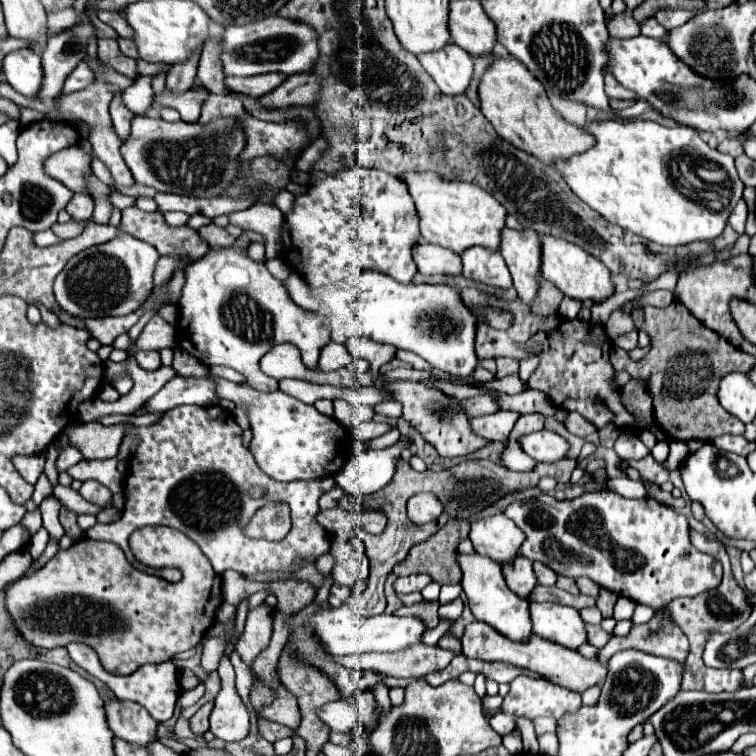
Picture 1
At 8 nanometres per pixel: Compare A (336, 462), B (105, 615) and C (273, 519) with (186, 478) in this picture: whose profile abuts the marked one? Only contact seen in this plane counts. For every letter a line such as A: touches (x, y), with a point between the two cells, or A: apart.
A: touches (277, 479)
B: touches (150, 566)
C: touches (256, 512)

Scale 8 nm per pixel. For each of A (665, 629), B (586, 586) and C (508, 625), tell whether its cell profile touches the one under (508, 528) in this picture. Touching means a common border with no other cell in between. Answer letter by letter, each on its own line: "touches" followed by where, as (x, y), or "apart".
A: apart
B: apart
C: touches (490, 559)

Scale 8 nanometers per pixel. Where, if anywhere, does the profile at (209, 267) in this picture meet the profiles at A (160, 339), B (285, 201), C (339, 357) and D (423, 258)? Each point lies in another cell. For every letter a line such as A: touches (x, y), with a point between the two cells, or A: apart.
A: touches (177, 336)
B: apart
C: touches (319, 354)
D: apart

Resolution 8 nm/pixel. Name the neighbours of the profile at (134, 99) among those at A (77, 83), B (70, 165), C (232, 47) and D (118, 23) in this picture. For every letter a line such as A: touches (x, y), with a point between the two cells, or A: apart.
A: apart
B: apart
C: apart
D: apart

